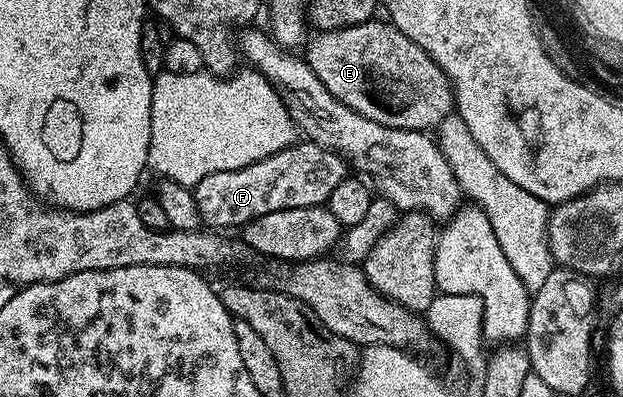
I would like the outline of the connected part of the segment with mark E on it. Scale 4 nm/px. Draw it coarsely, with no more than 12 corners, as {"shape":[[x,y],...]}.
{"shape":[[391,21],[313,33],[306,61],[374,124],[425,132],[452,81]]}

